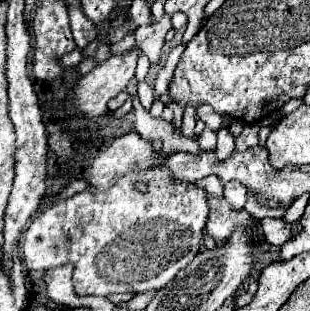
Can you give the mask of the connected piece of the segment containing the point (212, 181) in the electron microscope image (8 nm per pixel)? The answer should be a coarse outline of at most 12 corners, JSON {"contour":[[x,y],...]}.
{"contour":[[216,175],[195,183],[215,197],[223,195],[224,184]]}

